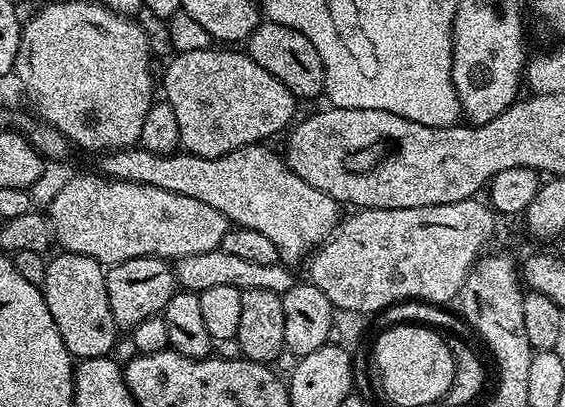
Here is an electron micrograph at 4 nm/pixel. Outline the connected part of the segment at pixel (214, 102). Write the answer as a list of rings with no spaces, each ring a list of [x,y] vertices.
[[[208,45],[205,49],[178,52],[163,75],[163,87],[161,83],[162,94],[163,91],[167,94],[164,95],[165,102],[172,107],[174,116],[177,117],[182,150],[202,159],[216,159],[242,147],[262,144],[270,135],[283,130],[286,132],[289,124],[296,118],[295,94],[281,85],[281,81],[277,81],[273,73],[265,73],[265,69],[261,69],[261,65],[257,65],[257,61],[253,61],[242,50],[219,50],[223,51],[214,51],[214,46]]]

